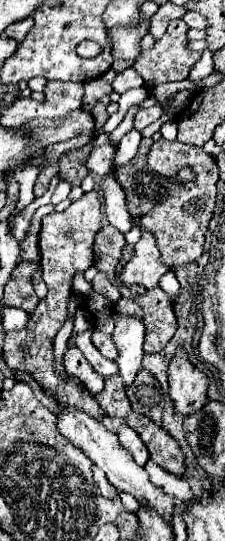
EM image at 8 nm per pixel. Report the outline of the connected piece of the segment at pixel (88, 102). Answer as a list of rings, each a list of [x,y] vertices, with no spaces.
[[[100,76],[98,80],[94,80],[94,82],[86,82],[84,88],[86,88],[86,94],[84,94],[84,98],[82,98],[82,108],[84,108],[86,112],[92,112],[92,108],[96,106],[96,102],[98,102],[100,98],[112,94],[112,86],[110,86],[102,76]]]

